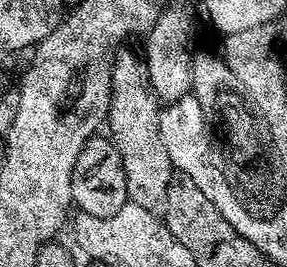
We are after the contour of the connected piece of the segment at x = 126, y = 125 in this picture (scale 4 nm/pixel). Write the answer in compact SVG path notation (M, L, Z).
M126 48L116 50L111 62L111 102L107 105L105 130L111 133L110 145L117 152L125 174L130 205L148 212L162 203L173 177L173 167L159 135L158 121L157 99L147 81L144 59Z

